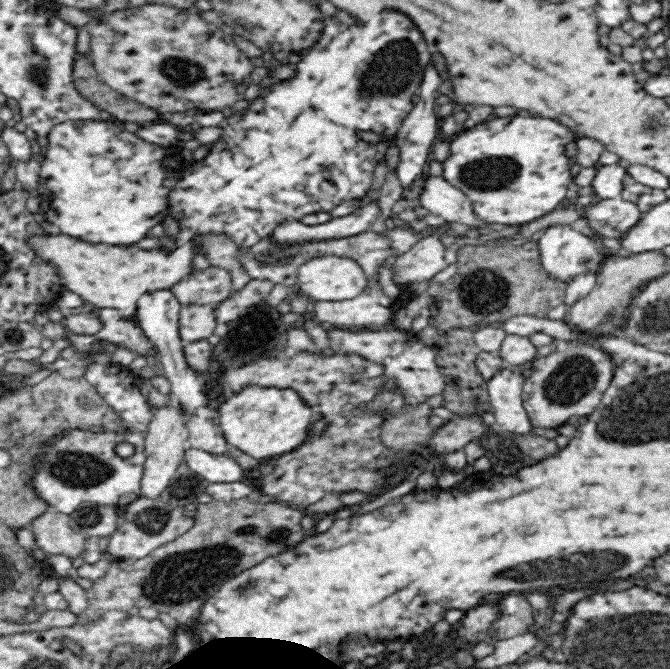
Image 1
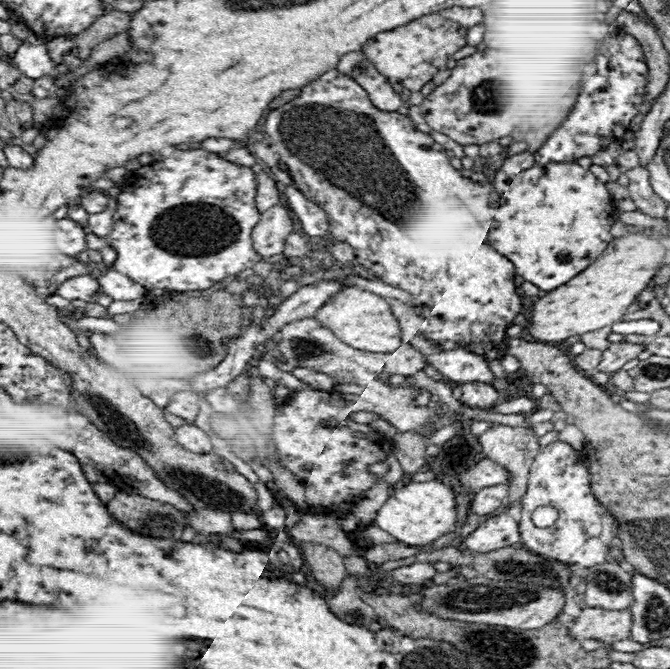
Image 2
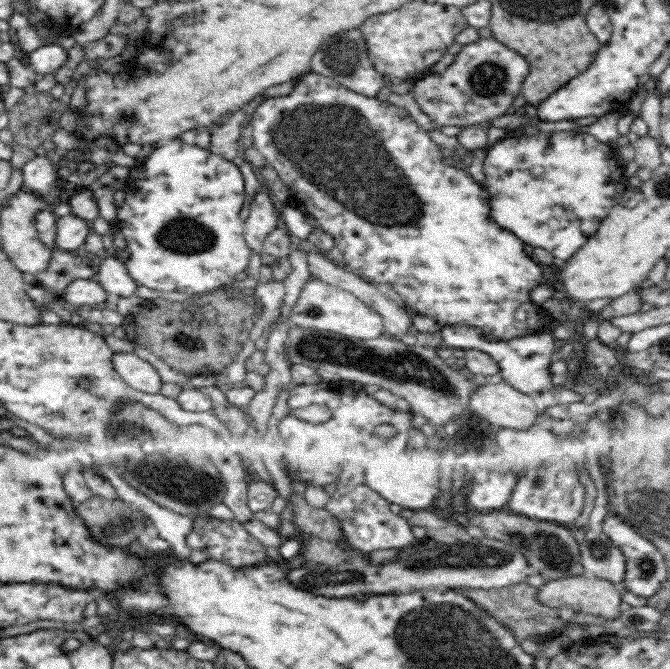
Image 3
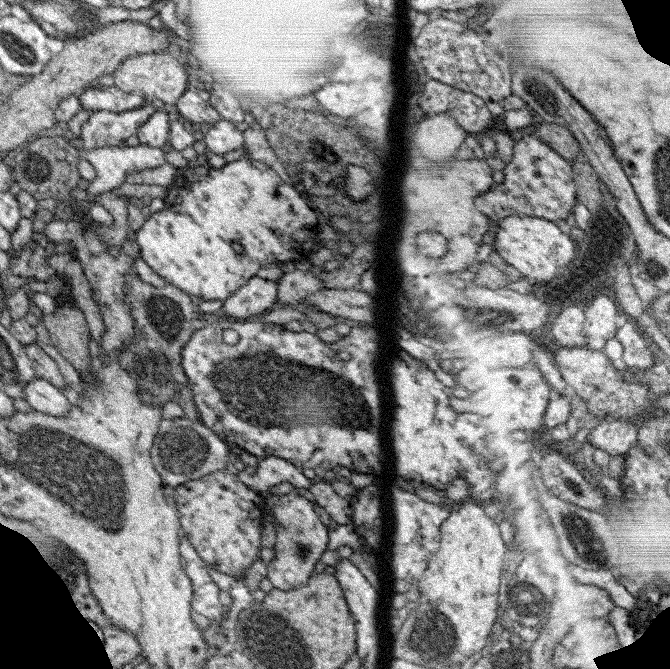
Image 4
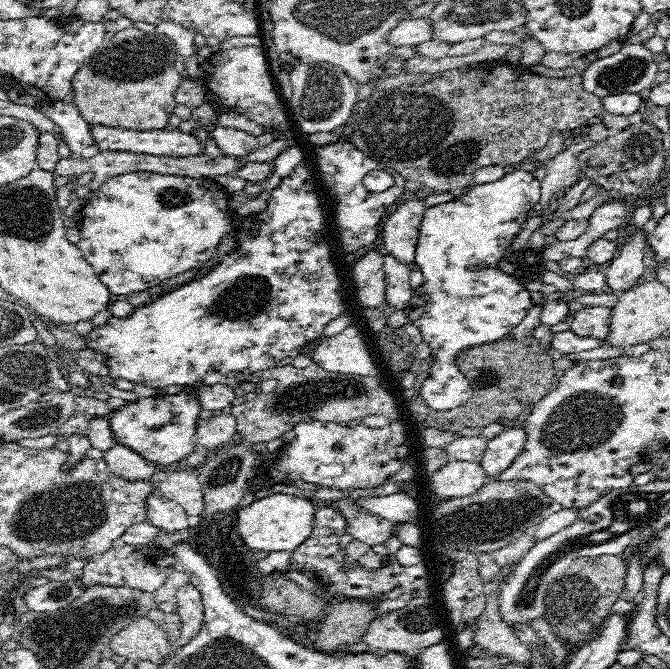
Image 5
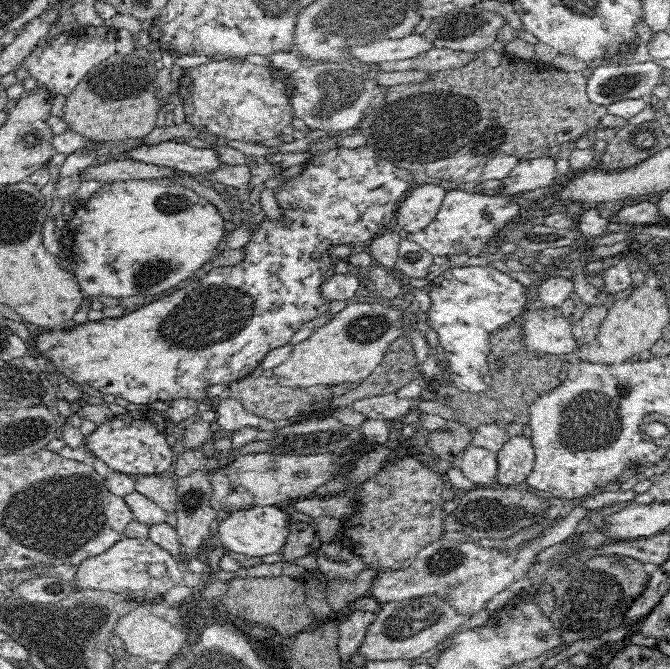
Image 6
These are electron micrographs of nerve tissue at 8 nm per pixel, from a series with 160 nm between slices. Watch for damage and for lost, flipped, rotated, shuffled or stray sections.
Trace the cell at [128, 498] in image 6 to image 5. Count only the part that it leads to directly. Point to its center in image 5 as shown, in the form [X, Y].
[165, 514]

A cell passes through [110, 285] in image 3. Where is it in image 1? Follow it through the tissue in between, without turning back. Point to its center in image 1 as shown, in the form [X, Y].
[564, 252]

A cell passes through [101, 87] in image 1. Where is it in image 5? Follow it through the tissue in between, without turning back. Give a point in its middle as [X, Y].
[130, 84]

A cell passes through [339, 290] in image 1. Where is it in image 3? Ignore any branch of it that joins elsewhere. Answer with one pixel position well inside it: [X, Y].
[318, 306]

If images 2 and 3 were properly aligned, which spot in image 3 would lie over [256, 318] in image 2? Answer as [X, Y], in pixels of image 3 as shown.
[250, 317]

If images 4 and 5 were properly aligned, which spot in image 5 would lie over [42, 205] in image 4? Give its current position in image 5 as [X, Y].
[613, 133]

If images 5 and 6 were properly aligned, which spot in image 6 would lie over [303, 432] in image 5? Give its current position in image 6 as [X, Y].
[267, 443]

